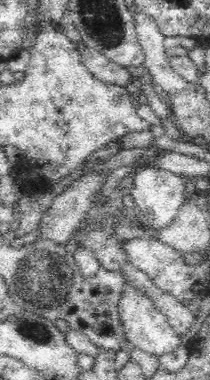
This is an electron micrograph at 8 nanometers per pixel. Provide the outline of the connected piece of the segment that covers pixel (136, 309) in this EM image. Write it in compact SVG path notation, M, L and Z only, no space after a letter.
M129 278L124 279L121 293L117 300L117 311L121 318L127 340L134 348L144 350L158 356L170 353L180 346L181 336L168 324L167 318L156 307L155 300L148 296L146 289L133 283Z

